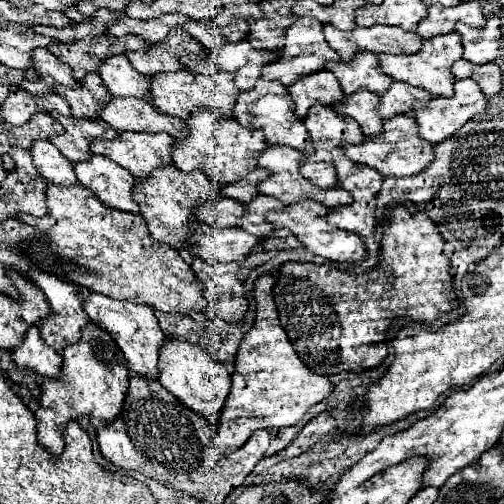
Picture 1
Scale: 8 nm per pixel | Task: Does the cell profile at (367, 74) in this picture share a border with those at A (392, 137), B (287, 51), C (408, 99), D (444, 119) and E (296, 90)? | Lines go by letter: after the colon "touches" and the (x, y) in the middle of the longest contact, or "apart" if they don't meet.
A: apart
B: touches (330, 59)
C: touches (386, 89)
D: apart
E: touches (336, 79)

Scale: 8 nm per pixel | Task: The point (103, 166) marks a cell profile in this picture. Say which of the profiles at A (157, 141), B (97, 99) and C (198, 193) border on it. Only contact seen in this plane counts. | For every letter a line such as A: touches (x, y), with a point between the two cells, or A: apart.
A: touches (116, 163)
B: apart
C: touches (134, 198)

